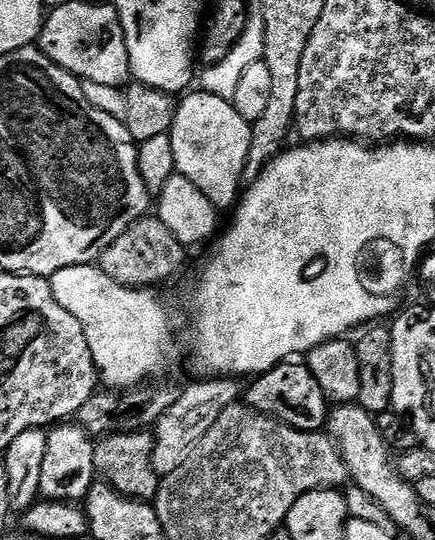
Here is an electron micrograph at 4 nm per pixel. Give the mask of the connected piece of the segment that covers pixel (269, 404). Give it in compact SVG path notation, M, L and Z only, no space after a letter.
M304 362L280 363L270 371L256 376L250 383L253 384L244 388L243 399L253 410L270 415L272 419L278 419L280 423L286 423L300 431L321 431L328 424L331 404L323 389L319 389L315 373L311 373L311 369Z

